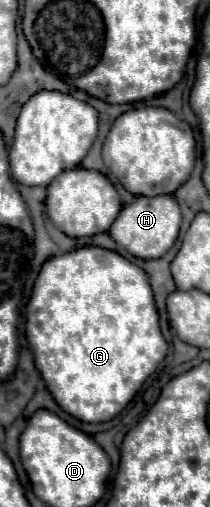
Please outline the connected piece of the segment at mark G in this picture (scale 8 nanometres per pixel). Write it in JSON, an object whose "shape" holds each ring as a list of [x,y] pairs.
{"shape":[[[98,246],[76,248],[42,264],[26,304],[26,340],[54,402],[82,422],[108,422],[122,412],[168,350],[160,332],[148,274],[118,252]]]}

